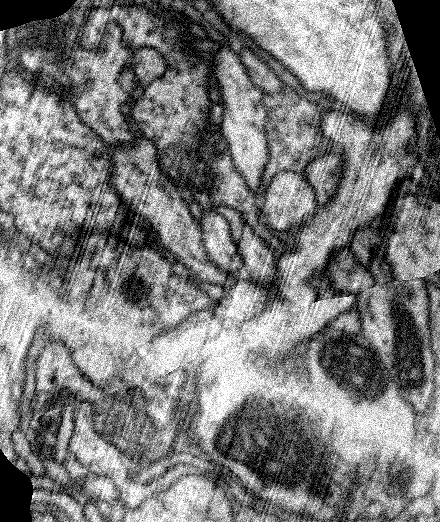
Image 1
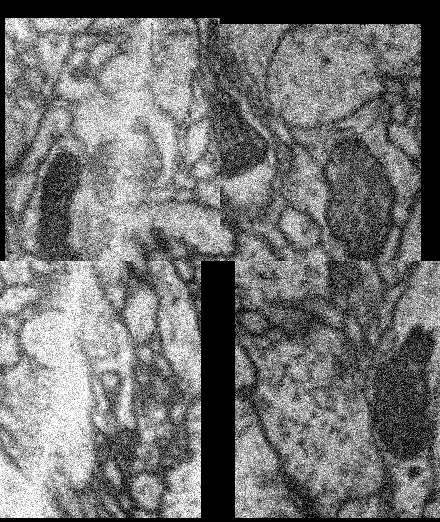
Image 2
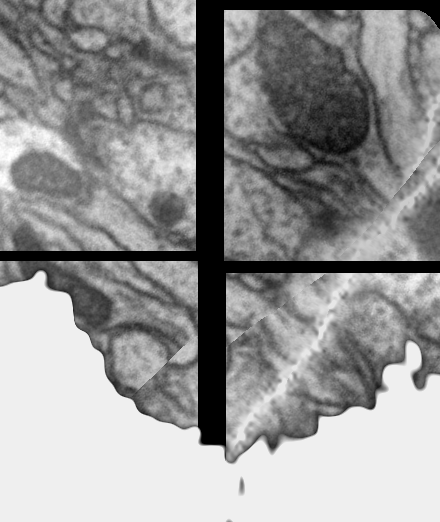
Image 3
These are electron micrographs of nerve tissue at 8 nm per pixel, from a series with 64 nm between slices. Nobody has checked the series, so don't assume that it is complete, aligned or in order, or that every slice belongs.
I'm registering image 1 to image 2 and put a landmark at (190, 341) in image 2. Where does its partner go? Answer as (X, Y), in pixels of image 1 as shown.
(160, 216)

